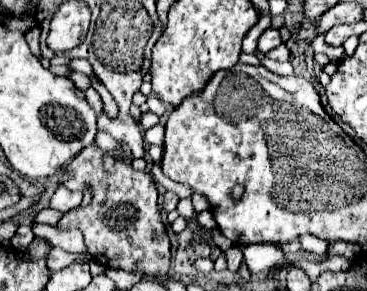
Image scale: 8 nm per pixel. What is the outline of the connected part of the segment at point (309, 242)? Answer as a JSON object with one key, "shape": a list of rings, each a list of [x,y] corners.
{"shape":[[[304,234],[304,236],[298,238],[298,242],[302,244],[304,250],[316,254],[318,258],[324,258],[324,256],[326,256],[326,250],[328,250],[328,242],[326,242],[326,240],[316,238],[316,236],[312,236],[312,234]]]}

